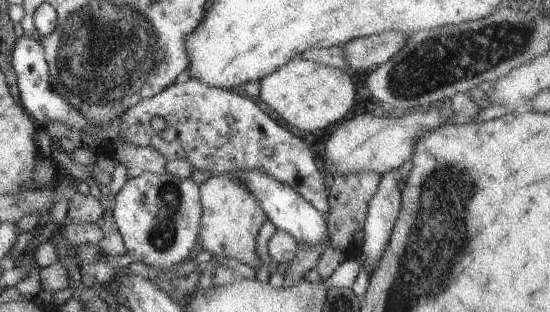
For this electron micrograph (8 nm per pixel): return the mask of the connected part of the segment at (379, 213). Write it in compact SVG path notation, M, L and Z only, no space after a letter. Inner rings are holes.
M408 159L396 171L382 175L376 193L370 200L361 251L366 255L363 267L370 274L382 259L400 213L401 191L398 189L398 182L402 179L406 181L412 166L413 159Z

